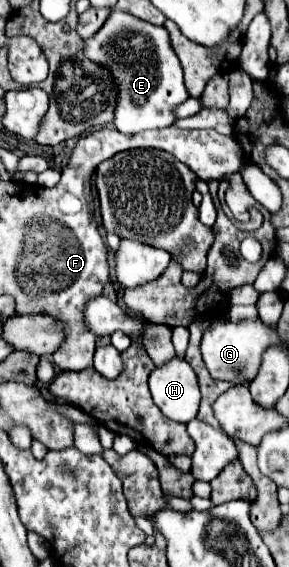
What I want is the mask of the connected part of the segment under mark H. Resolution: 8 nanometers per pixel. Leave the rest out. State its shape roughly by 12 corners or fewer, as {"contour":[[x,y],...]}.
{"contour":[[173,357],[149,377],[157,407],[173,421],[197,417],[195,371]]}

